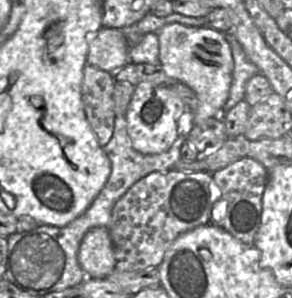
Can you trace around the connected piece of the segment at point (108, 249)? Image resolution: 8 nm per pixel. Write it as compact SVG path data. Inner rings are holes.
M93 227L83 237L78 261L87 278L104 279L116 268L114 247L108 227Z

